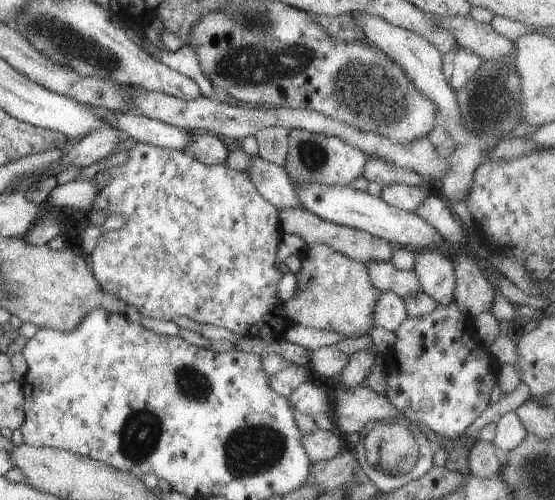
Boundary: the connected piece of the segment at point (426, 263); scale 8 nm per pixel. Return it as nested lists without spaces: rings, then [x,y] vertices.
[[[422,249],[415,252],[416,267],[421,289],[424,289],[437,305],[448,305],[454,297],[456,274],[451,257],[439,249]]]

